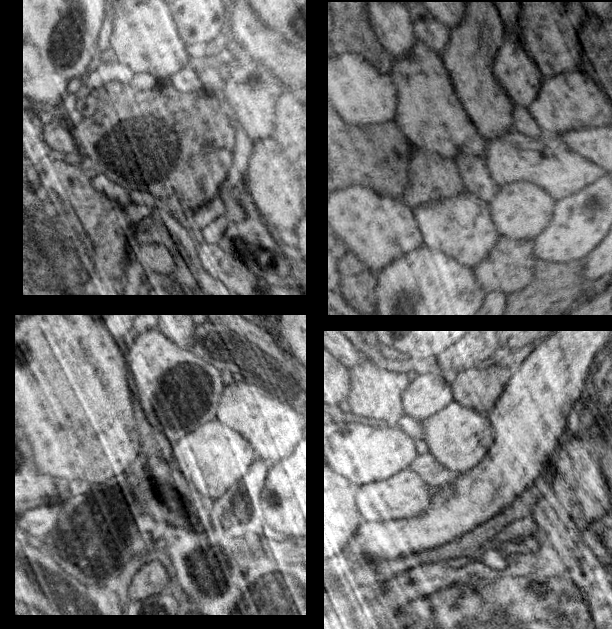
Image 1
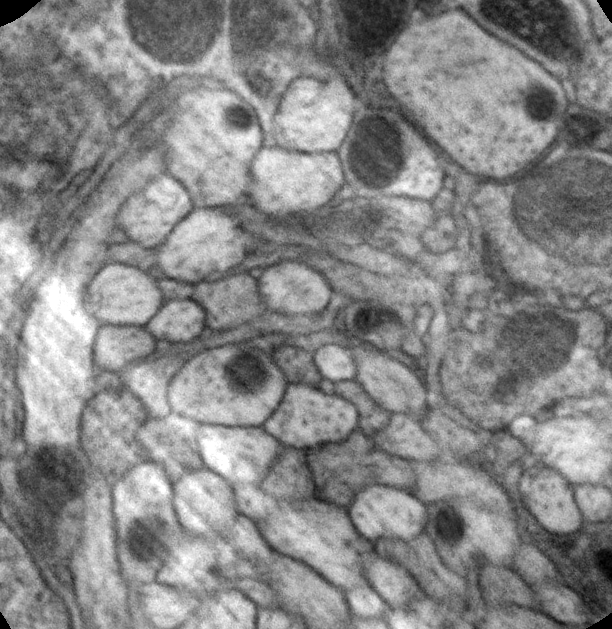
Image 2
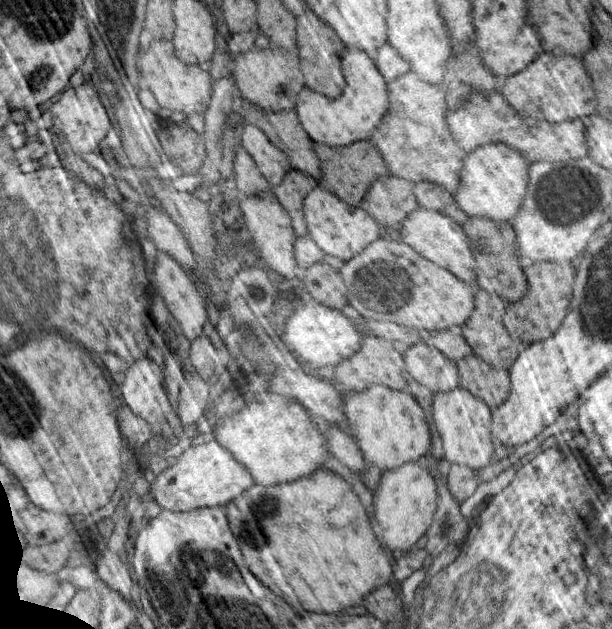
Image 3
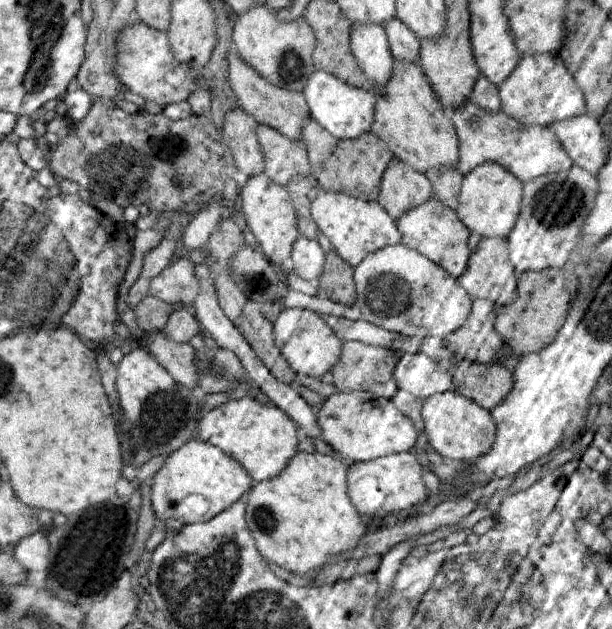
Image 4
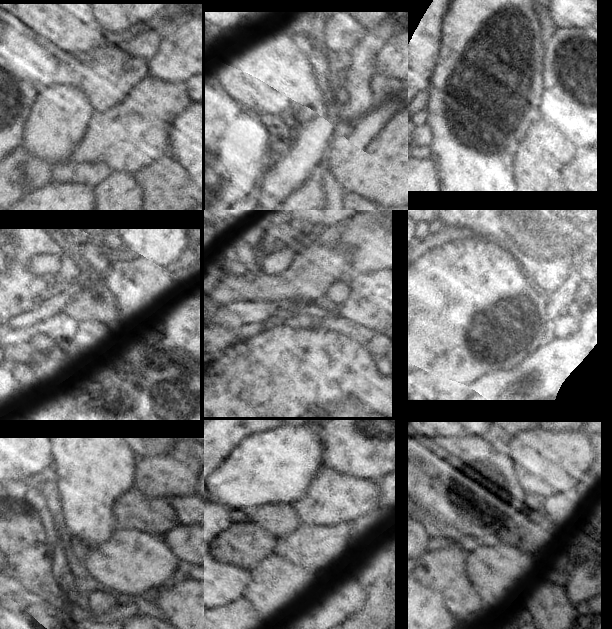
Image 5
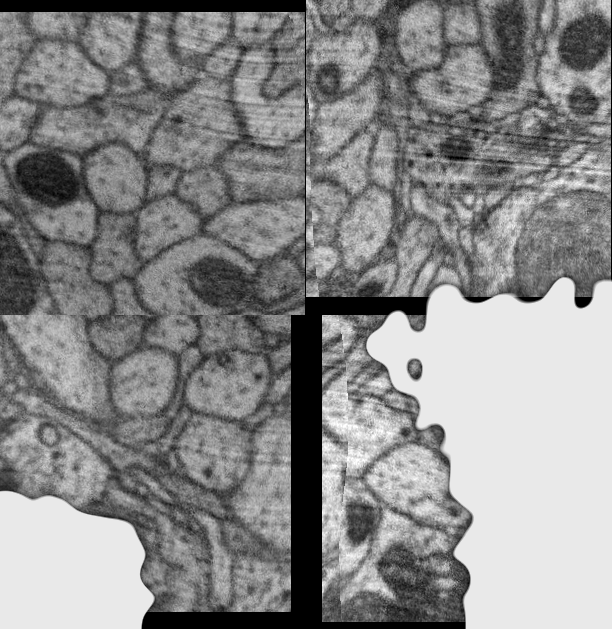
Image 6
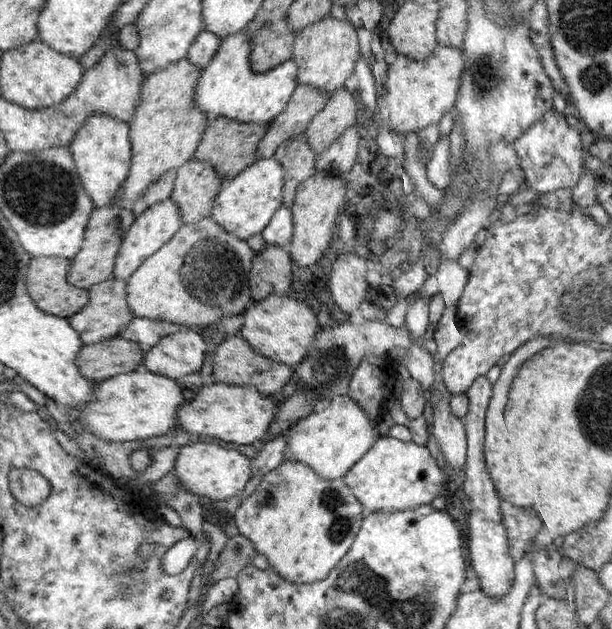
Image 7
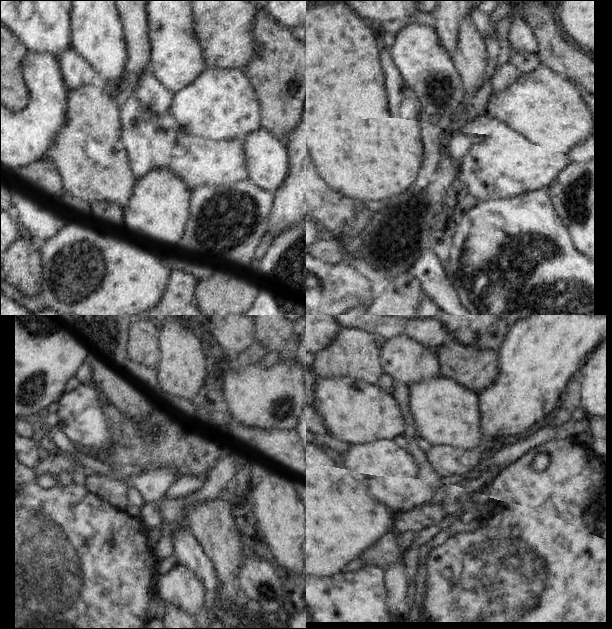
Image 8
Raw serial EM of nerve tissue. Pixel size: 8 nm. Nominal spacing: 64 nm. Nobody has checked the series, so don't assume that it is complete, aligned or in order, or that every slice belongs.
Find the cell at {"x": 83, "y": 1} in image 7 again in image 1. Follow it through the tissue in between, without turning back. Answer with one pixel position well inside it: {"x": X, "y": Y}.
{"x": 515, "y": 70}

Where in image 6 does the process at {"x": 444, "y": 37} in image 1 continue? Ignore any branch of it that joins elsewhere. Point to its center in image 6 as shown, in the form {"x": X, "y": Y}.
{"x": 219, "y": 64}

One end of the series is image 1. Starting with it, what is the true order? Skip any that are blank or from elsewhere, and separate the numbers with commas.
1, 2, 4, 6, 8, 3, 5, 7

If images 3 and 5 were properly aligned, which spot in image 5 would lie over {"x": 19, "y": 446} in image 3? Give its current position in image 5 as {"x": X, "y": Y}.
{"x": 468, "y": 357}

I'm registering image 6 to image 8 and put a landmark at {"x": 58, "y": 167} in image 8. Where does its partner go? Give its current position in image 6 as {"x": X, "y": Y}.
{"x": 223, "y": 148}

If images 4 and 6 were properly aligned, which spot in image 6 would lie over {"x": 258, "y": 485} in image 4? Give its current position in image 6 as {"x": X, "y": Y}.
{"x": 363, "y": 483}

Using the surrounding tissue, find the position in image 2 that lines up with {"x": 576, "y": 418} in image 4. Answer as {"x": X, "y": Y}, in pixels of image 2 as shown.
{"x": 21, "y": 364}

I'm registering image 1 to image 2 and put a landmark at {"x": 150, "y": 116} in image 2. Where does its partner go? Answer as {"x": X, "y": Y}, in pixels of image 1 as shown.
{"x": 347, "y": 574}

